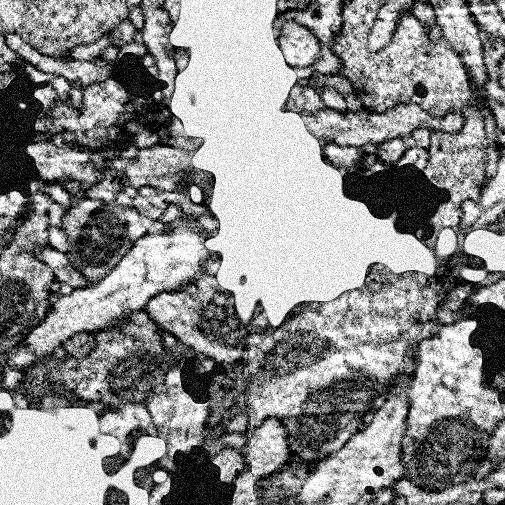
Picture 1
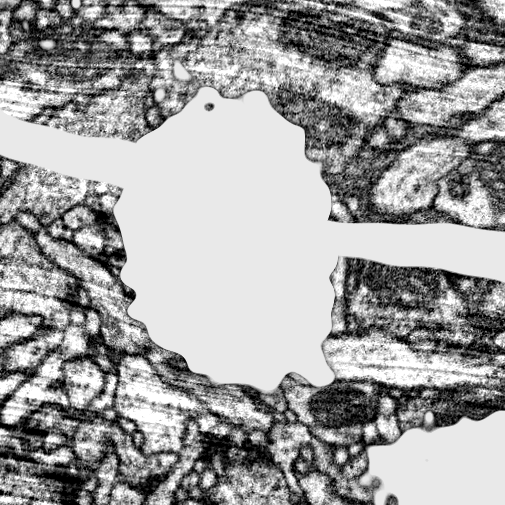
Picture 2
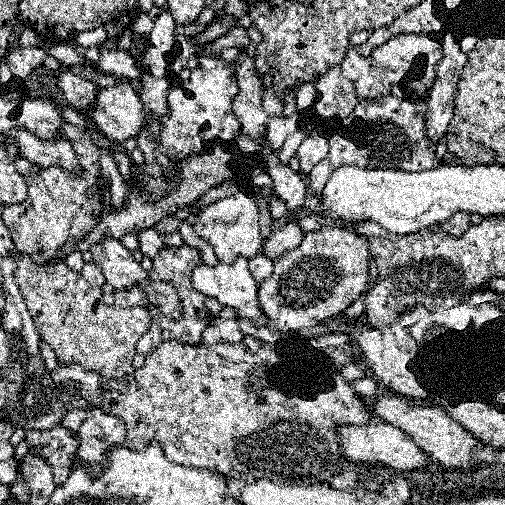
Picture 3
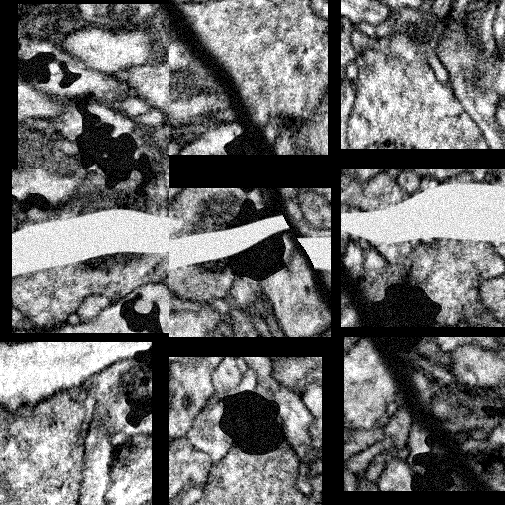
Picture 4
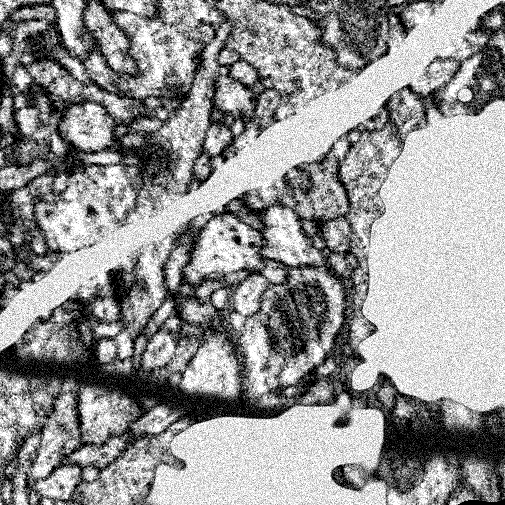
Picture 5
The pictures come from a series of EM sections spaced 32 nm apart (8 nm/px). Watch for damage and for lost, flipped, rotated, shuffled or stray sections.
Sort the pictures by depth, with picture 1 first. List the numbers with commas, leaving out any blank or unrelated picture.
1, 2, 5, 3, 4

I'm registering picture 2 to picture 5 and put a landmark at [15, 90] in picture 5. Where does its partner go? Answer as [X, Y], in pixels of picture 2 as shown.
[26, 441]

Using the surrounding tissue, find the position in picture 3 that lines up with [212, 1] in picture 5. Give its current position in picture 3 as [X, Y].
[18, 254]

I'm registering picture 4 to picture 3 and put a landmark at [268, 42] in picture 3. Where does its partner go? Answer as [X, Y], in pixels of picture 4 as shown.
[287, 479]

